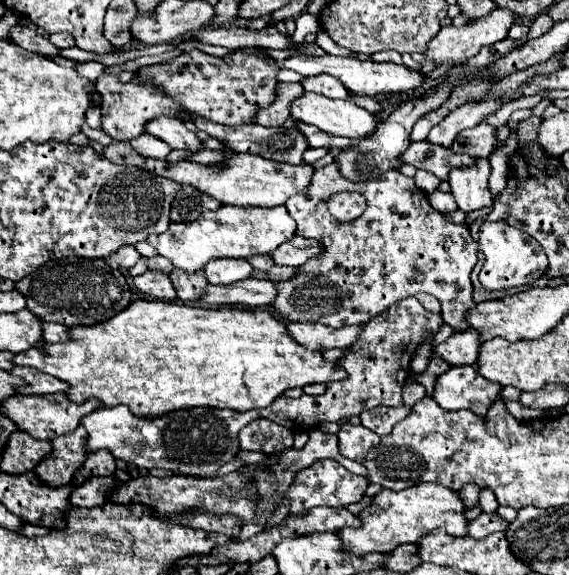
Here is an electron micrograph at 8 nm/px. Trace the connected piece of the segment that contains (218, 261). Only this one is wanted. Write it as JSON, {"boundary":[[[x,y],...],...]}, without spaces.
{"boundary":[[[212,258],[204,266],[204,274],[210,284],[232,284],[236,280],[250,278],[252,266],[238,258]]]}

